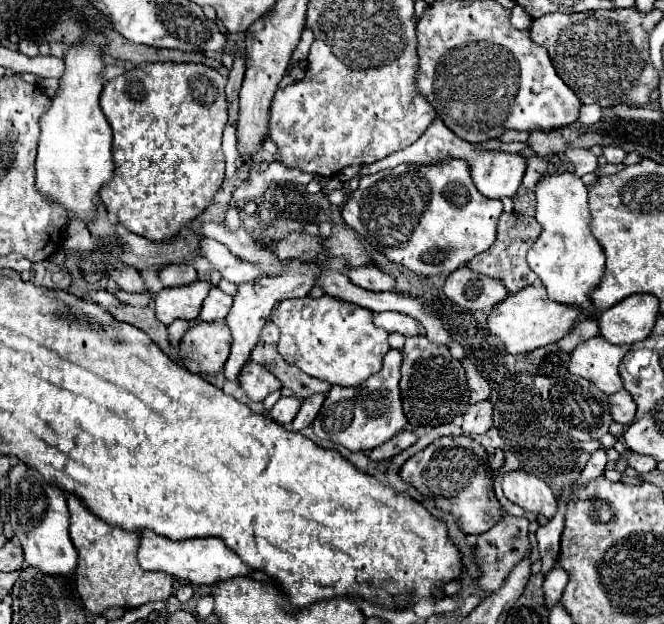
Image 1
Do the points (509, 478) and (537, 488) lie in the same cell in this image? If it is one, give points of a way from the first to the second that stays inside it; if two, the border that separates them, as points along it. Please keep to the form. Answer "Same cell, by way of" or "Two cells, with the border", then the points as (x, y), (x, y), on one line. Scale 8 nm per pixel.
Same cell, by way of (523, 483)

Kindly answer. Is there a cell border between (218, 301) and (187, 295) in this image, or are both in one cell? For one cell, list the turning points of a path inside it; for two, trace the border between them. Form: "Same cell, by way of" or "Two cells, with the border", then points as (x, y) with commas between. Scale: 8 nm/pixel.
Two cells, with the border (196, 322), (196, 318), (200, 313), (202, 304), (204, 303), (204, 300), (206, 299), (208, 292), (212, 289), (213, 286)

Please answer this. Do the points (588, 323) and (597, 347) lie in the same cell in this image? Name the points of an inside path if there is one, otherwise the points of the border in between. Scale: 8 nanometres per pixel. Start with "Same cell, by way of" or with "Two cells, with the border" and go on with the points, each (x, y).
Two cells, with the border (570, 353), (578, 344), (599, 335)

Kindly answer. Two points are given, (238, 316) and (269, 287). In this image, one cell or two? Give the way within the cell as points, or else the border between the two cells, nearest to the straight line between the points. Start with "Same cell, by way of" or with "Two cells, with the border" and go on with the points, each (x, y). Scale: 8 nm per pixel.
Same cell, by way of (256, 301)

